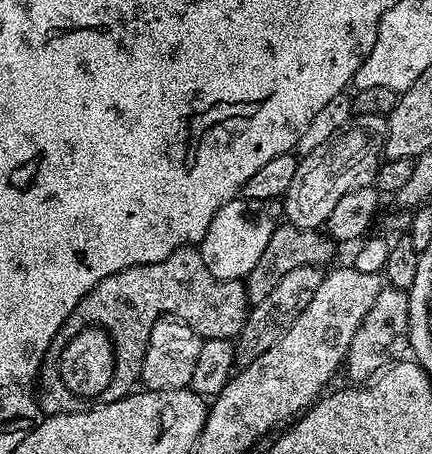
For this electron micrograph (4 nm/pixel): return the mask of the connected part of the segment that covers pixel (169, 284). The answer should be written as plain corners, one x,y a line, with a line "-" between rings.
196,247
176,249
170,255
166,255
166,259
162,259
158,263
130,267
126,271
118,271
114,275
102,279
102,283
98,283
94,286
94,288
80,300
78,307
74,307
74,311
68,316
66,323
62,323
58,335
54,335
54,339
42,359
42,363
40,364
40,376
38,378
38,400
41,414
80,413
84,409
95,409
98,405
114,403
118,399
122,399
133,392
140,381
142,359
146,355
146,343
150,339
150,331
159,317
167,315
176,318
178,321
185,321
201,339
226,339
227,341
232,341
233,339
239,338
242,327
244,326
244,320
248,318
249,308
250,302
245,282
243,280
223,281
222,279
216,279
214,275
210,275
210,271
206,269
206,264
202,261
200,250

